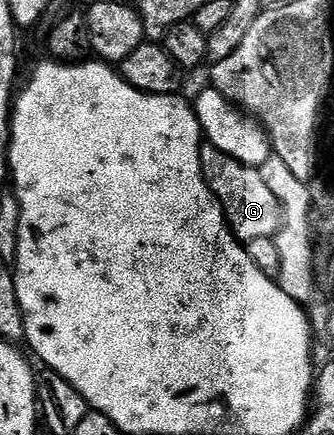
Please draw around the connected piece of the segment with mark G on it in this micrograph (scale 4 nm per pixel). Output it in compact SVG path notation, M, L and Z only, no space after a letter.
M210 145L200 147L199 152L205 181L215 194L215 200L223 206L227 223L236 239L247 245L257 237L271 239L281 226L281 212L279 202L273 197L273 193L269 193L269 187L265 185L258 169L245 167L243 163Z

